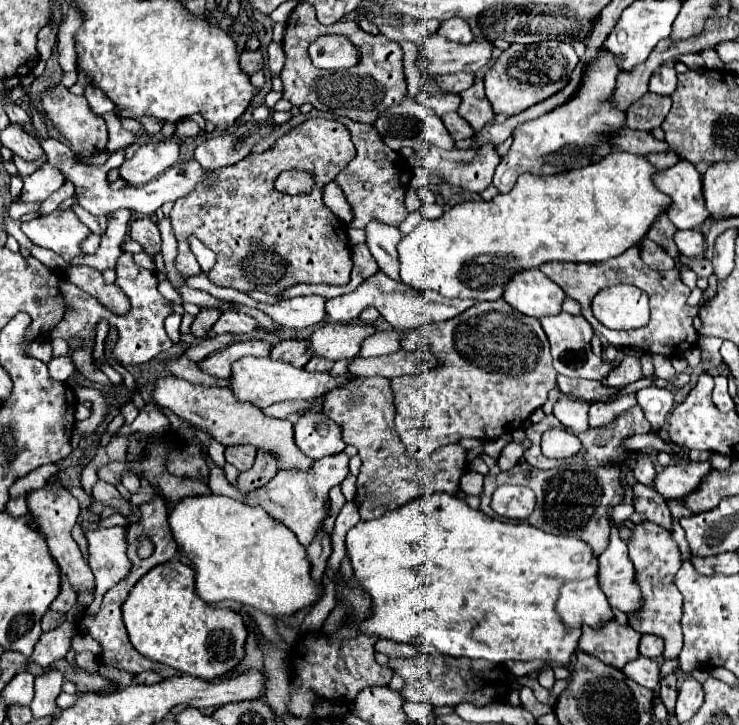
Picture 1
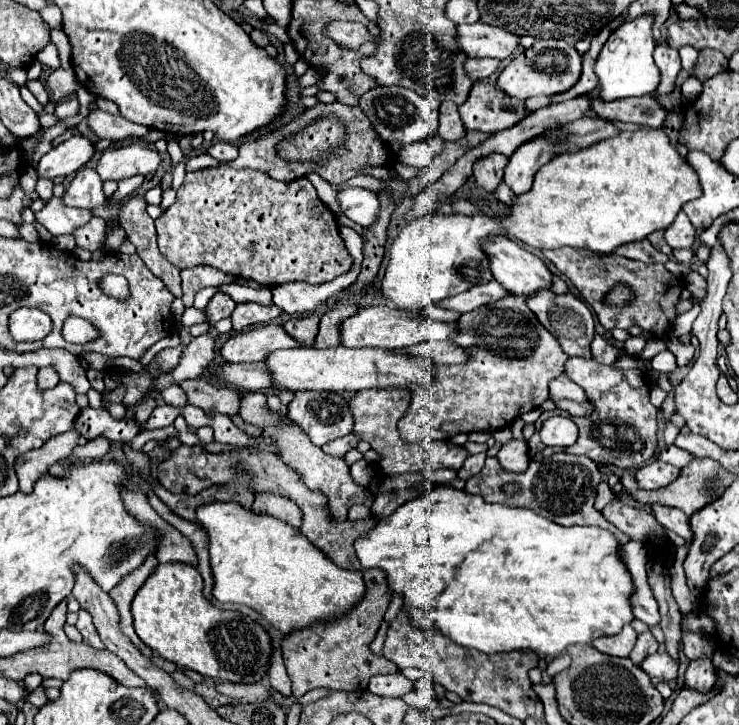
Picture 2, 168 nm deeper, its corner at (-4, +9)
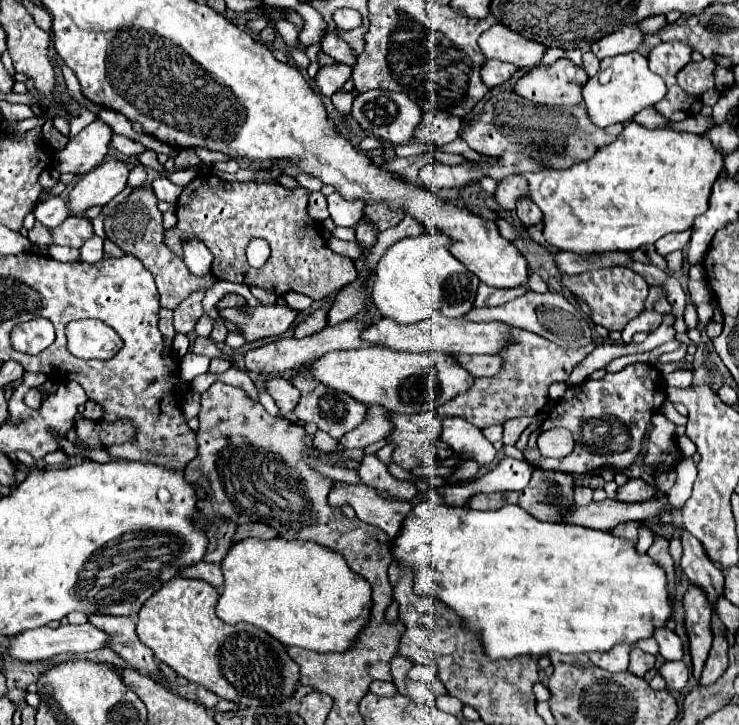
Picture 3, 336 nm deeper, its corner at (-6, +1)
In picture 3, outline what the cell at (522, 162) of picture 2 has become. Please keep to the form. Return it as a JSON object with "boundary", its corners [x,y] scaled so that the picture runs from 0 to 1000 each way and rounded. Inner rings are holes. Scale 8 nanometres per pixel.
{"boundary":[[[704,274],[704,277],[701,277],[698,299],[704,302],[706,313],[720,313],[720,310],[728,310],[728,308],[733,308],[731,288],[725,286],[725,280],[723,280],[723,277],[714,277],[714,274]]]}

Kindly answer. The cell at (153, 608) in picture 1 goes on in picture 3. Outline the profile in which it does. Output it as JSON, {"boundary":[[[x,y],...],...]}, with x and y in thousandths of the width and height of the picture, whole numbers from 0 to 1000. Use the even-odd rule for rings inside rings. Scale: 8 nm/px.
{"boundary":[[[235,796],[233,801],[227,801],[227,807],[222,807],[222,812],[217,812],[217,818],[208,818],[198,829],[195,840],[189,840],[184,873],[189,884],[208,898],[208,906],[214,912],[233,920],[249,937],[292,956],[298,964],[317,967],[327,975],[363,975],[395,964],[406,937],[403,914],[387,901],[387,892],[376,881],[365,879],[360,870],[338,859],[309,862],[300,854],[295,854],[292,851],[295,823],[298,823],[295,812],[287,810],[284,804],[276,804],[271,799]]]}

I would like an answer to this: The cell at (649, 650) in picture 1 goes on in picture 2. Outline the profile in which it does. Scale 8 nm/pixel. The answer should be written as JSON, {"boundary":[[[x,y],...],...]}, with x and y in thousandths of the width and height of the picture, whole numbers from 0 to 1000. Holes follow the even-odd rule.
{"boundary":[[[871,870],[871,873],[866,873],[863,876],[863,884],[861,884],[861,892],[855,895],[855,901],[853,901],[853,909],[863,917],[863,914],[869,914],[869,909],[874,906],[874,903],[880,903],[880,901],[885,901],[885,898],[890,898],[890,884],[885,881],[885,876],[880,873],[880,870]]]}

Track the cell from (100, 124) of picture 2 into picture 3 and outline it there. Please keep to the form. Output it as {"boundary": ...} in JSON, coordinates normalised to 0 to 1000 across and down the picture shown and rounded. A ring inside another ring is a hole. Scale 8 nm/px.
{"boundary":[[[154,186],[154,189],[152,189],[152,200],[154,200],[162,211],[168,211],[168,214],[173,214],[173,217],[184,217],[184,214],[189,214],[189,211],[198,208],[198,203],[195,203],[192,197],[179,194],[179,192],[173,192],[173,189],[165,189],[165,186]]]}

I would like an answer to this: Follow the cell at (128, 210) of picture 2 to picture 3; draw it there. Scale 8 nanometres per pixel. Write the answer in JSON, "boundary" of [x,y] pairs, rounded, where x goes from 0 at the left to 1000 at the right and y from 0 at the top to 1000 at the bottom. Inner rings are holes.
{"boundary":[[[200,255],[181,261],[171,272],[171,277],[157,286],[154,294],[141,299],[141,319],[143,319],[143,327],[152,335],[157,335],[171,352],[181,352],[184,357],[189,357],[192,366],[208,379],[211,396],[217,401],[217,421],[219,423],[235,426],[257,404],[271,401],[271,399],[284,399],[292,388],[292,382],[287,382],[287,377],[279,377],[276,382],[268,382],[268,379],[257,377],[254,368],[249,366],[246,354],[238,354],[238,349],[233,349],[222,338],[219,291],[214,288],[214,274]]]}

